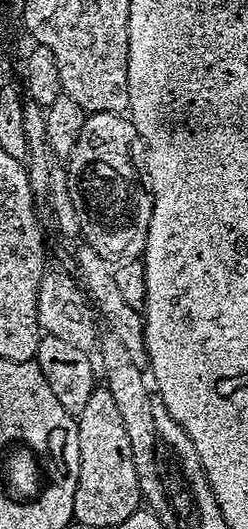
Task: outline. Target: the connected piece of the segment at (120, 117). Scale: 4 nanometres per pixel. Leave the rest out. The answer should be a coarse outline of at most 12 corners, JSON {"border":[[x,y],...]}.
{"border":[[91,112],[68,158],[85,243],[111,266],[148,242],[146,147]]}

